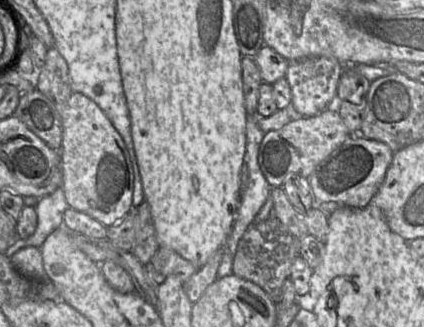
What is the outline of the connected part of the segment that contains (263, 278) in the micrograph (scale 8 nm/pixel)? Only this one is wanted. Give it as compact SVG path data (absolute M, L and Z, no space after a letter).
M277 218L251 223L238 242L232 266L233 274L260 286L276 304L284 281L290 277L294 259L300 255L299 241Z

